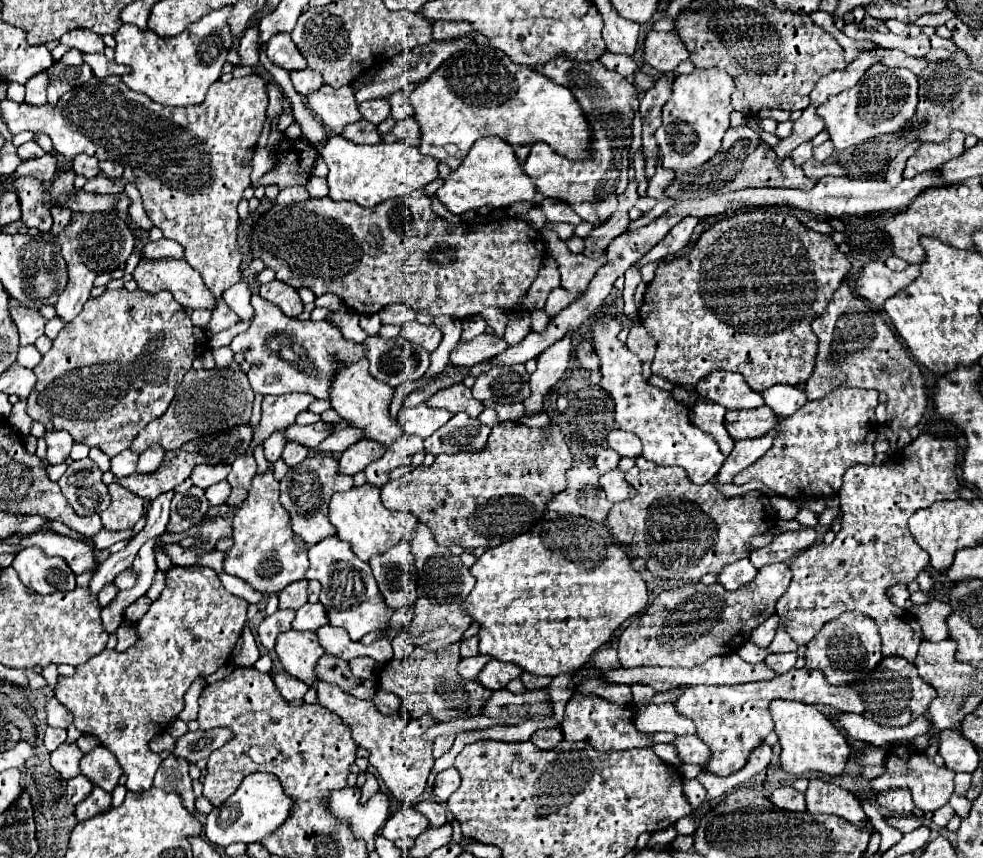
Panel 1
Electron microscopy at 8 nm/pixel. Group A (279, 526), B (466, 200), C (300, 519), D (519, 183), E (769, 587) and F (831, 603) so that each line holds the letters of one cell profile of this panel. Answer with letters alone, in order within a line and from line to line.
A
B D
C
E
F

